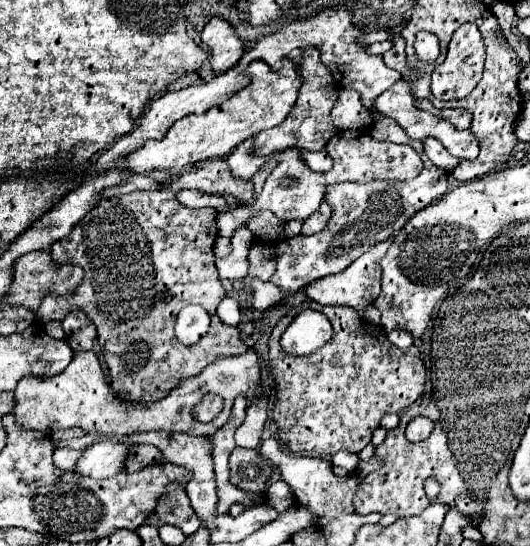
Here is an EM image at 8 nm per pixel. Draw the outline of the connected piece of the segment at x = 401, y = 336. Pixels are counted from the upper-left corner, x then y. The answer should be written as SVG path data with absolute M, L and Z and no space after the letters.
M394 329L388 333L388 339L400 347L400 349L408 349L412 345L412 335L408 331L402 331L402 329Z

